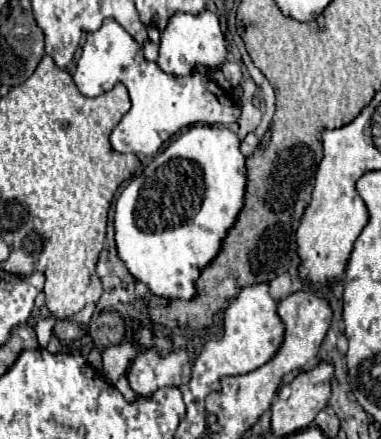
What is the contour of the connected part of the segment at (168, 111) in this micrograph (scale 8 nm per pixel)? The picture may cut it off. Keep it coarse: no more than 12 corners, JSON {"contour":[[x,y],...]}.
{"contour":[[113,19],[87,35],[86,97],[125,83],[119,153],[155,155],[183,127],[241,109],[205,73],[163,73]]}

